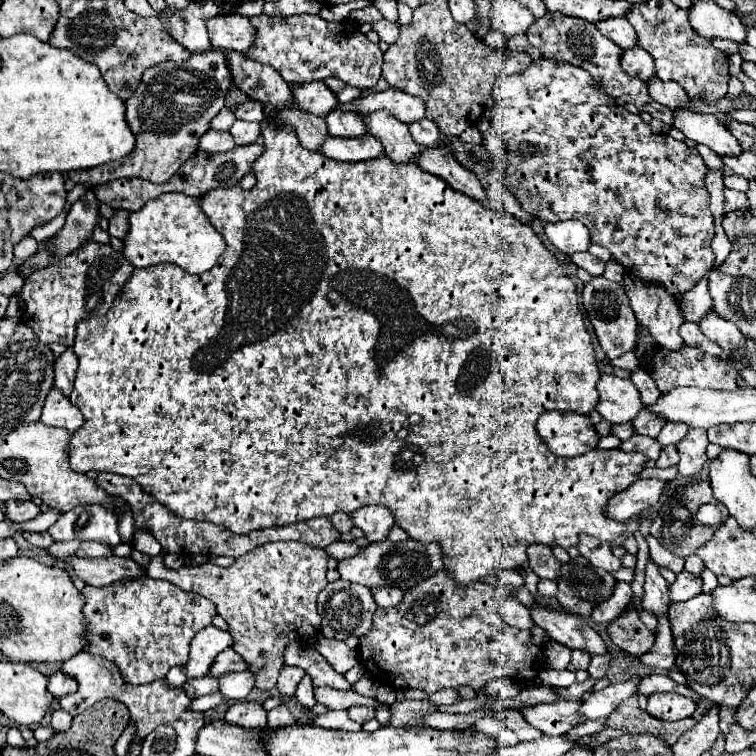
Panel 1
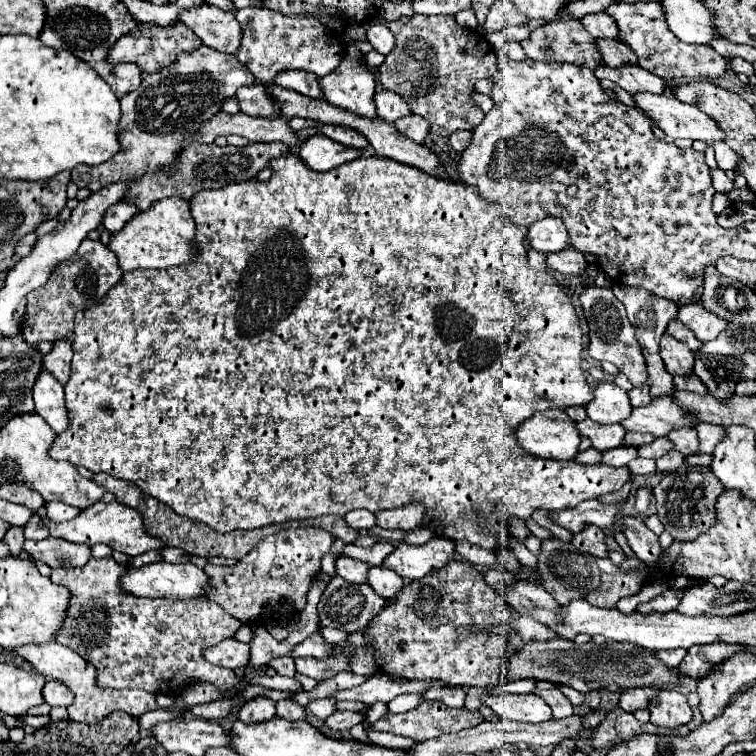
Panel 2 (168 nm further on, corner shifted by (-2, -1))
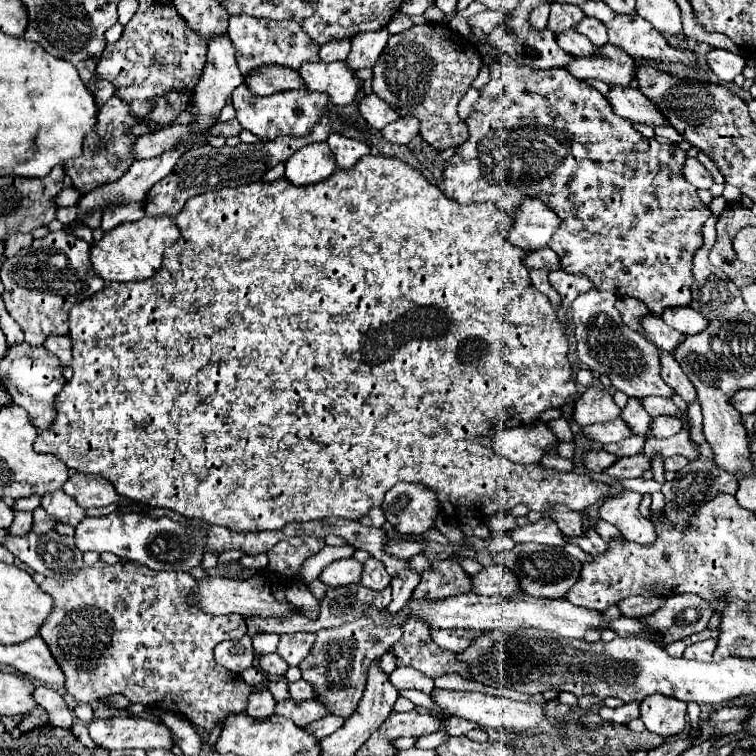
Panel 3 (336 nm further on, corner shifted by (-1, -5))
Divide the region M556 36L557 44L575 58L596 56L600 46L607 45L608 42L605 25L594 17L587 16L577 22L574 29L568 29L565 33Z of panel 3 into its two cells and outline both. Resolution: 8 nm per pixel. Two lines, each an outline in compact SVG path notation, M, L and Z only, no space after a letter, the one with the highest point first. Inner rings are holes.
M583 17L574 27L575 31L585 35L594 45L604 46L608 42L608 33L605 25L594 17Z
M568 29L565 33L556 34L557 44L561 46L564 51L568 51L572 55L577 57L593 57L596 56L597 50L600 46L594 45L589 38L581 33L575 31L575 29Z

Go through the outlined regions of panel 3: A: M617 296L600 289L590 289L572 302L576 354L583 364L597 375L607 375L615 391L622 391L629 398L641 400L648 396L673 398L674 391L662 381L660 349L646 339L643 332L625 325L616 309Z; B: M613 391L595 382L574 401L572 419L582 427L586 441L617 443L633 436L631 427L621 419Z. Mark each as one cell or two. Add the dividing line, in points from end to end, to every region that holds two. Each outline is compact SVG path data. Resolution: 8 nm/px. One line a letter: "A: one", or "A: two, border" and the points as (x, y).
A: one
B: two, border (619, 415), (611, 420), (587, 424), (582, 427)

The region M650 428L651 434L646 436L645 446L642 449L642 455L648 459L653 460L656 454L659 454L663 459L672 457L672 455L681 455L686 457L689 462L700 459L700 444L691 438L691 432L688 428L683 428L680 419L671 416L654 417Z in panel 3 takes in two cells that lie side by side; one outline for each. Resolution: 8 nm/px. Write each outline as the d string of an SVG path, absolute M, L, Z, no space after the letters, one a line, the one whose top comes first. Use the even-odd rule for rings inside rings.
M659 416L652 418L650 426L652 436L659 439L666 439L675 435L683 429L683 423L680 419L671 416Z
M683 428L679 433L666 439L659 439L649 434L646 436L642 455L653 460L656 454L659 454L663 459L672 457L672 455L681 455L686 457L689 462L696 461L696 459L700 459L700 444L691 438L688 428Z

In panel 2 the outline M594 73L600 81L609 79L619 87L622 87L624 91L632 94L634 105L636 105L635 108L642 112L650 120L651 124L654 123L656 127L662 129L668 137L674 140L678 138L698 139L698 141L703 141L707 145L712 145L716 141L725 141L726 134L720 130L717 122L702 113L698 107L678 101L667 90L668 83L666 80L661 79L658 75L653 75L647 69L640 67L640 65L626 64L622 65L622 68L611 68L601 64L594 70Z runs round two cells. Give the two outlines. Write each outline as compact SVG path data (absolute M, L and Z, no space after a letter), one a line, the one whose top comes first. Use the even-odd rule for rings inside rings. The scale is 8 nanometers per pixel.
M601 64L594 73L600 81L609 79L632 95L640 92L661 94L668 91L666 80L653 75L638 64L626 64L622 65L622 68L611 68Z
M669 91L661 94L640 92L632 95L632 99L634 99L634 105L636 105L635 108L642 112L651 124L654 123L656 127L662 129L668 137L674 140L678 138L698 139L698 141L703 141L707 145L712 145L716 141L725 141L726 139L725 132L720 130L717 122L702 113L698 107L678 101Z

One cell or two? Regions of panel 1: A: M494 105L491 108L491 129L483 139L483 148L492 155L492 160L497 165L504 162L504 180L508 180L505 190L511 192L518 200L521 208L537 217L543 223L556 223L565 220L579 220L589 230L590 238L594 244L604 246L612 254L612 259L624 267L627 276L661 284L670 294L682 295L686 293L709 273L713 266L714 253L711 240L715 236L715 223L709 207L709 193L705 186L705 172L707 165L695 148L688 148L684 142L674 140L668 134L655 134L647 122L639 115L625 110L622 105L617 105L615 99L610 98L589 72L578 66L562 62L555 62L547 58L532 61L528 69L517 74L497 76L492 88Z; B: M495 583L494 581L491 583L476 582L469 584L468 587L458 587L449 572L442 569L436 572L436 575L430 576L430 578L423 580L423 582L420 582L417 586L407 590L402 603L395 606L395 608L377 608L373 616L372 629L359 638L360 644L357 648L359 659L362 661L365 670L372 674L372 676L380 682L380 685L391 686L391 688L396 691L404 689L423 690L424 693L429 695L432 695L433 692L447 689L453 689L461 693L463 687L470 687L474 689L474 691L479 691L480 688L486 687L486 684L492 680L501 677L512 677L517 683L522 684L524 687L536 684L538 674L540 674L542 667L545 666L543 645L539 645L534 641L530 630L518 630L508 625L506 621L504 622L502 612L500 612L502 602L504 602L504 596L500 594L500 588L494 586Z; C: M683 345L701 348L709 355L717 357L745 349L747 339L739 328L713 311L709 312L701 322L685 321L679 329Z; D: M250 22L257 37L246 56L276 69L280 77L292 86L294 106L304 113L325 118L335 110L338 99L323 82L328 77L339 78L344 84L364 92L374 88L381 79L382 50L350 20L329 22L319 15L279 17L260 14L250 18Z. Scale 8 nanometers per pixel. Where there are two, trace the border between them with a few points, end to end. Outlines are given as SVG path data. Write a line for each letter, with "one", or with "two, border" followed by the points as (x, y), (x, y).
A: one
B: one
C: two, border (698, 323), (697, 325), (700, 330), (725, 352)
D: two, border (322, 81), (313, 79), (296, 83), (292, 86)

